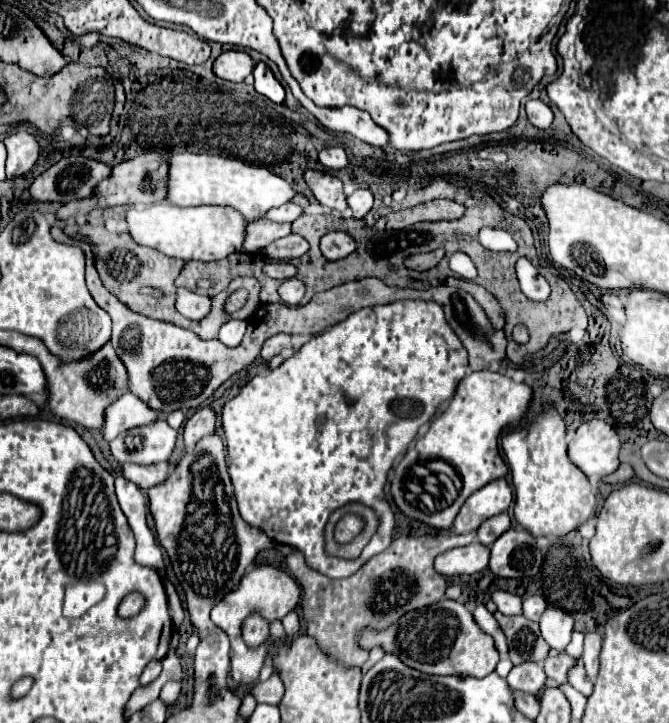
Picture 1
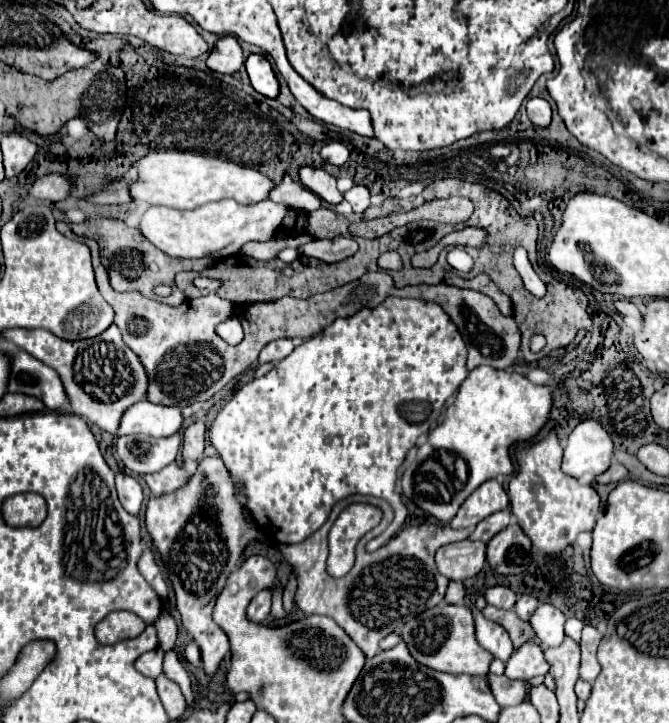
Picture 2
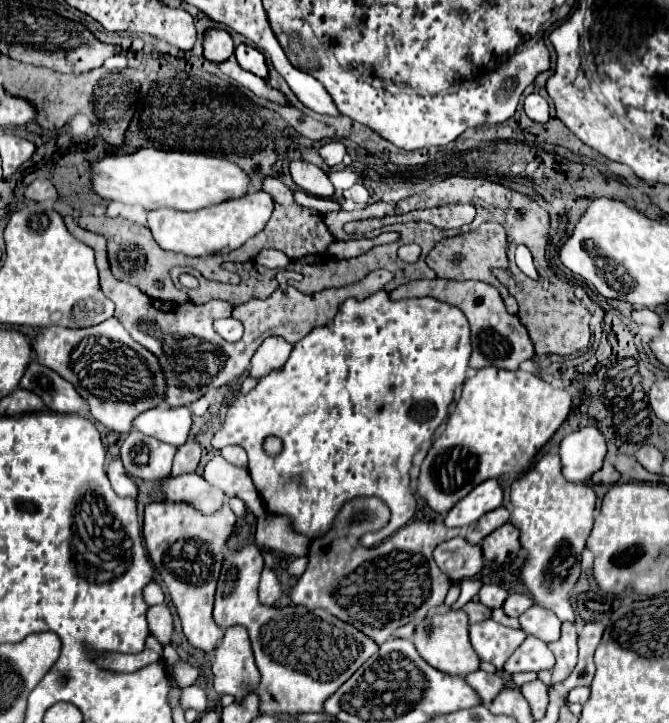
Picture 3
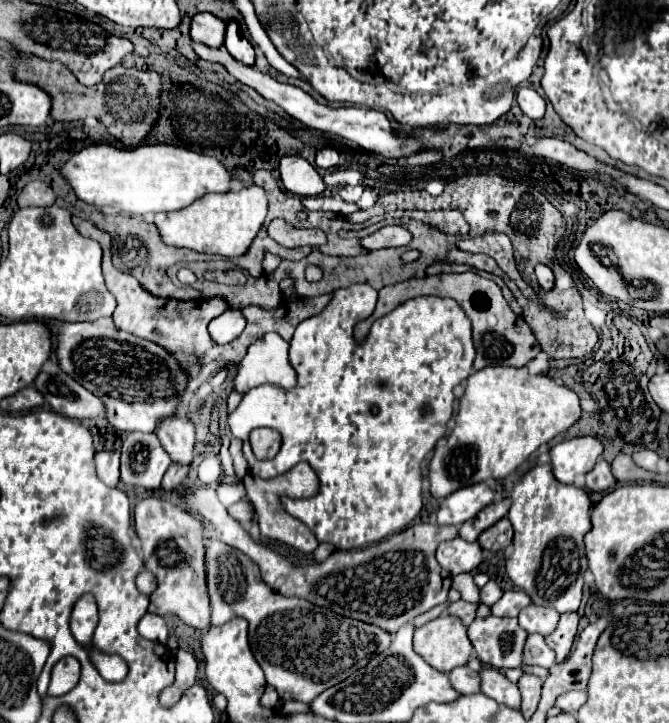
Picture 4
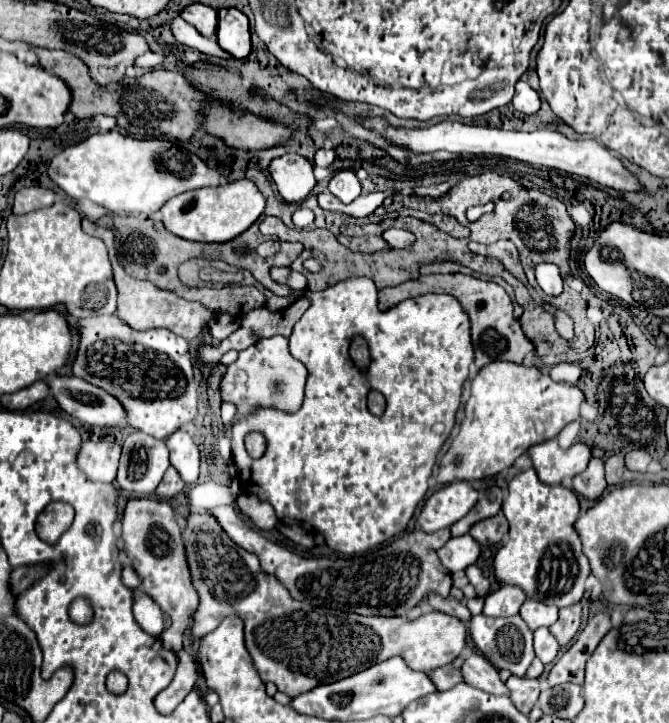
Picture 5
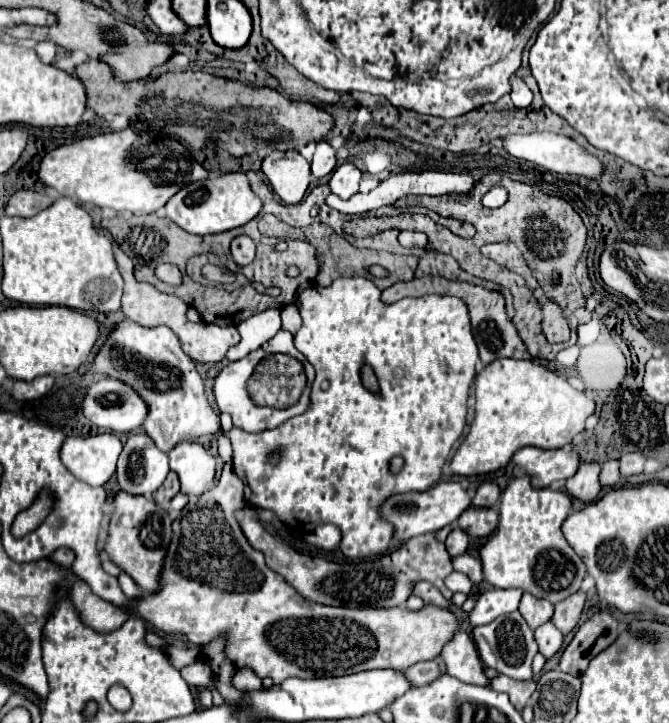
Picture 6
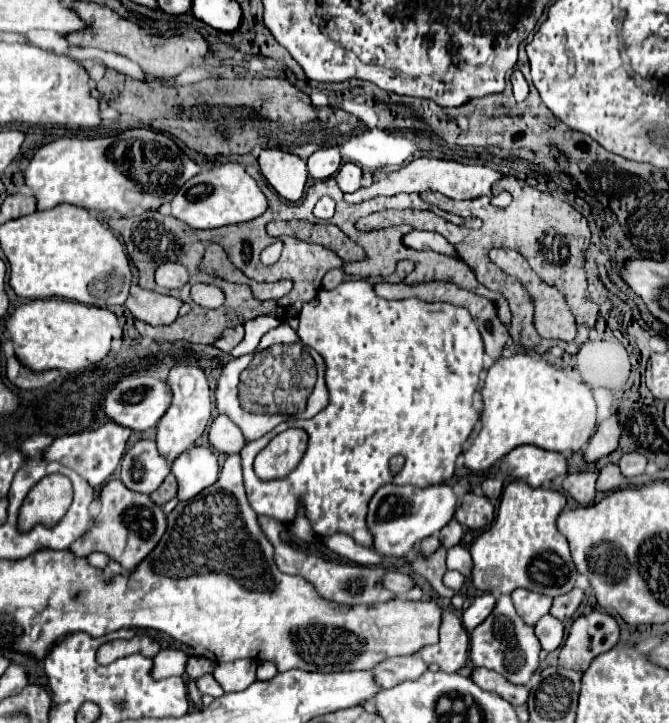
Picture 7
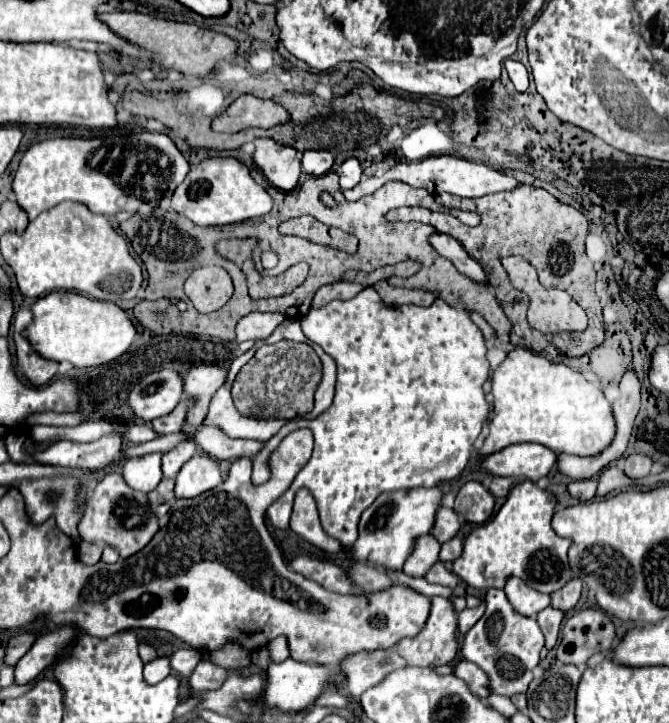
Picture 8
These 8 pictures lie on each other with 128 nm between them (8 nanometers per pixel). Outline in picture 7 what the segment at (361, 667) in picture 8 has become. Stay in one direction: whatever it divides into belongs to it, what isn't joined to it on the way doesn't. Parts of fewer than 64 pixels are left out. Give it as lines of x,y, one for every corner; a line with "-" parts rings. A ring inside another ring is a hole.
400,656
396,660
386,660
380,668
374,668
376,680
380,680
382,688
392,688
406,680
416,680
428,670
428,664
418,656

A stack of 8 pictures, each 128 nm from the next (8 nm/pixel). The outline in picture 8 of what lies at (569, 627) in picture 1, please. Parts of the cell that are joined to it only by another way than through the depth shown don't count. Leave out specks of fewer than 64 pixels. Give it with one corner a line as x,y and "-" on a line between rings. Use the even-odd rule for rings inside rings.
520,578
508,580
504,592
510,604
514,606
514,610
528,618
534,618
540,610
550,606
550,594
542,594
542,592
536,592
534,588
524,586

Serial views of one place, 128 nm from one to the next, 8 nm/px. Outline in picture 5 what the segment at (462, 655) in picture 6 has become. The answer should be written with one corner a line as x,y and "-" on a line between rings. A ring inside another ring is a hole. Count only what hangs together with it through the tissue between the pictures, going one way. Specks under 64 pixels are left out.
474,652
464,662
462,670
464,670
466,684
472,684
478,690
484,690
484,692
496,694
496,696
508,696
510,694
510,690
506,688
506,684
498,676
498,670
488,660
484,660
484,656

